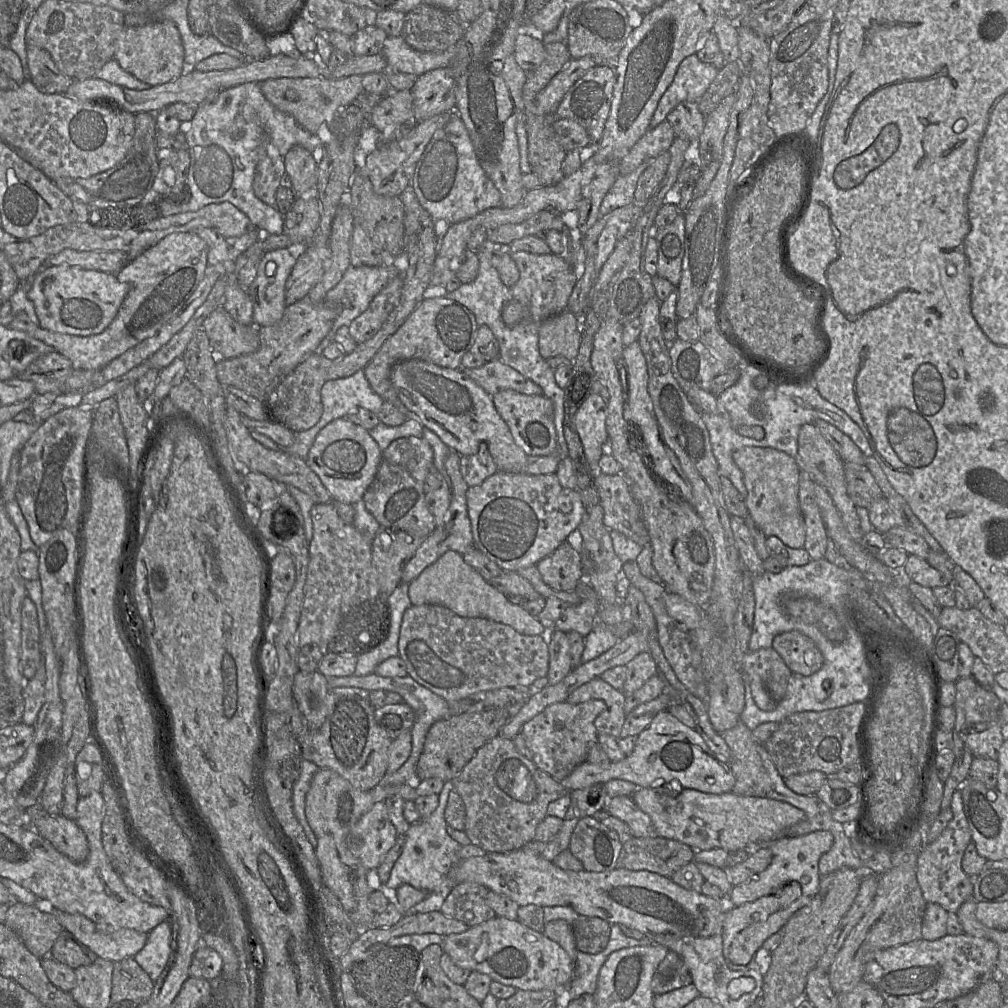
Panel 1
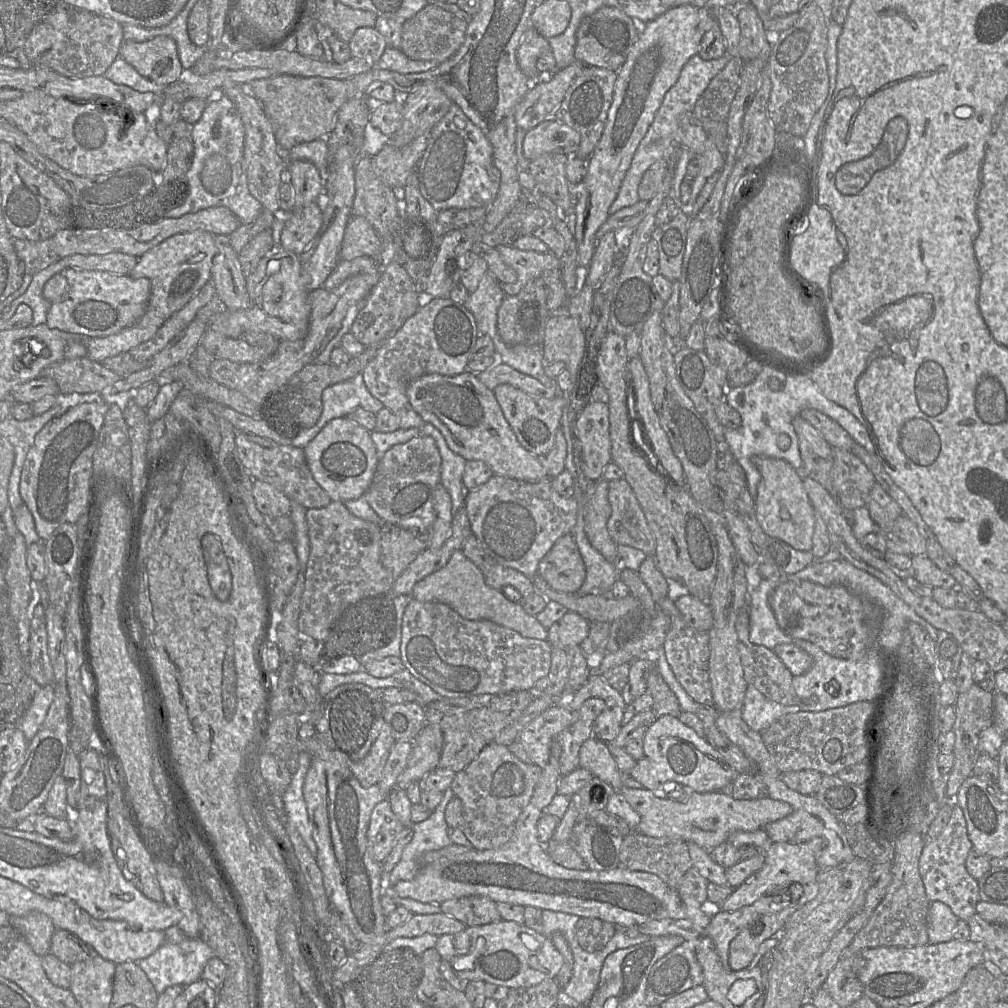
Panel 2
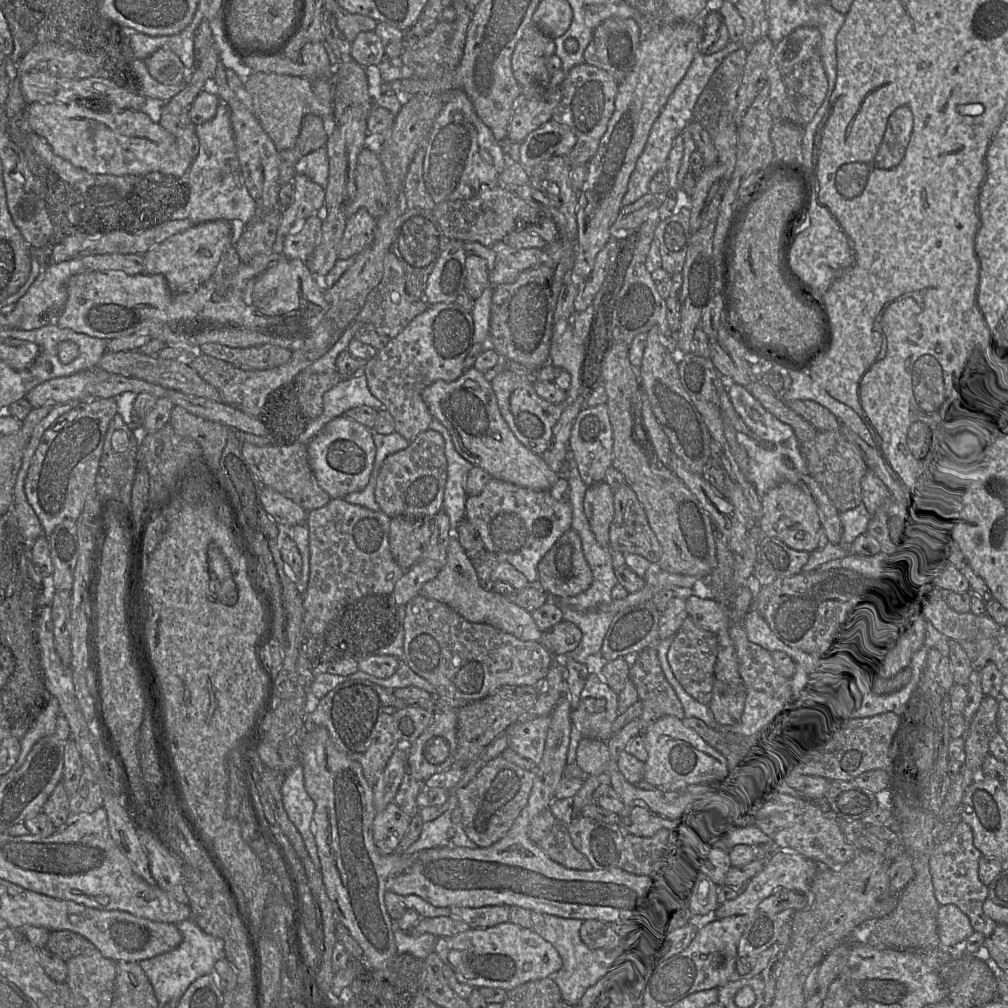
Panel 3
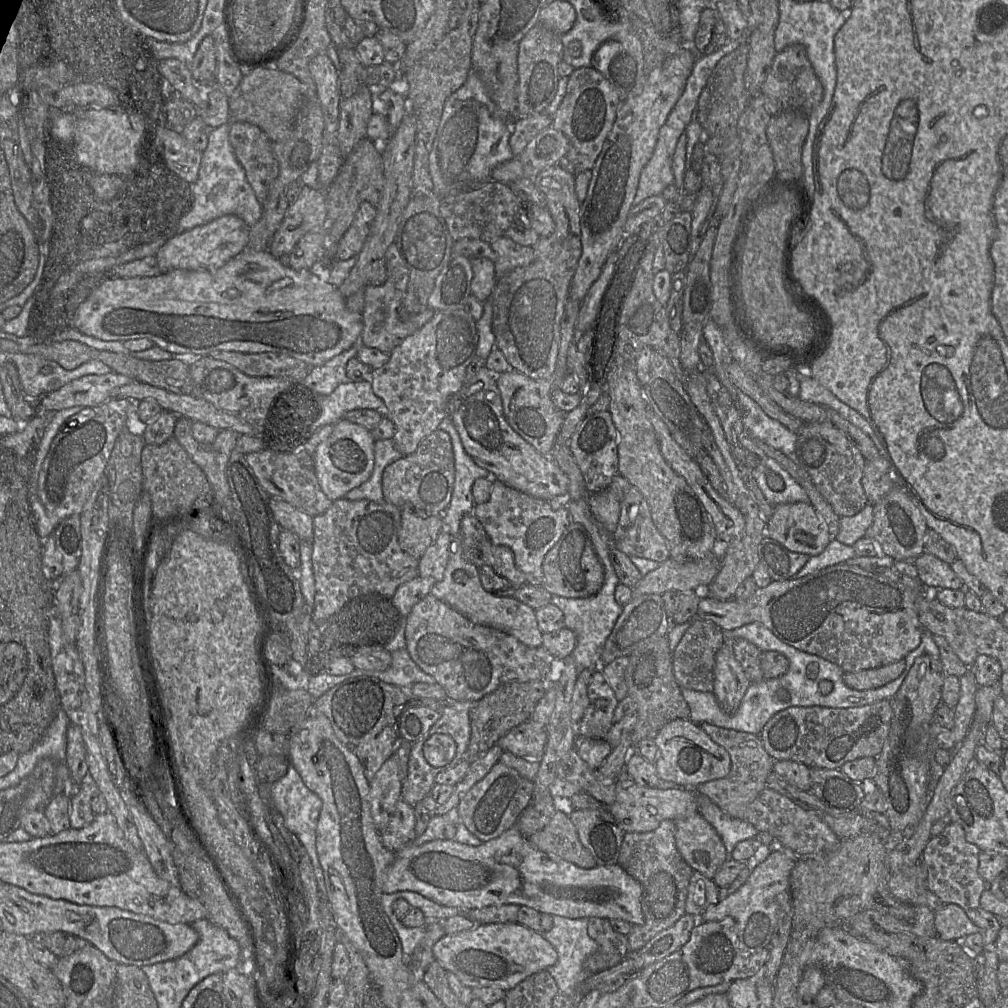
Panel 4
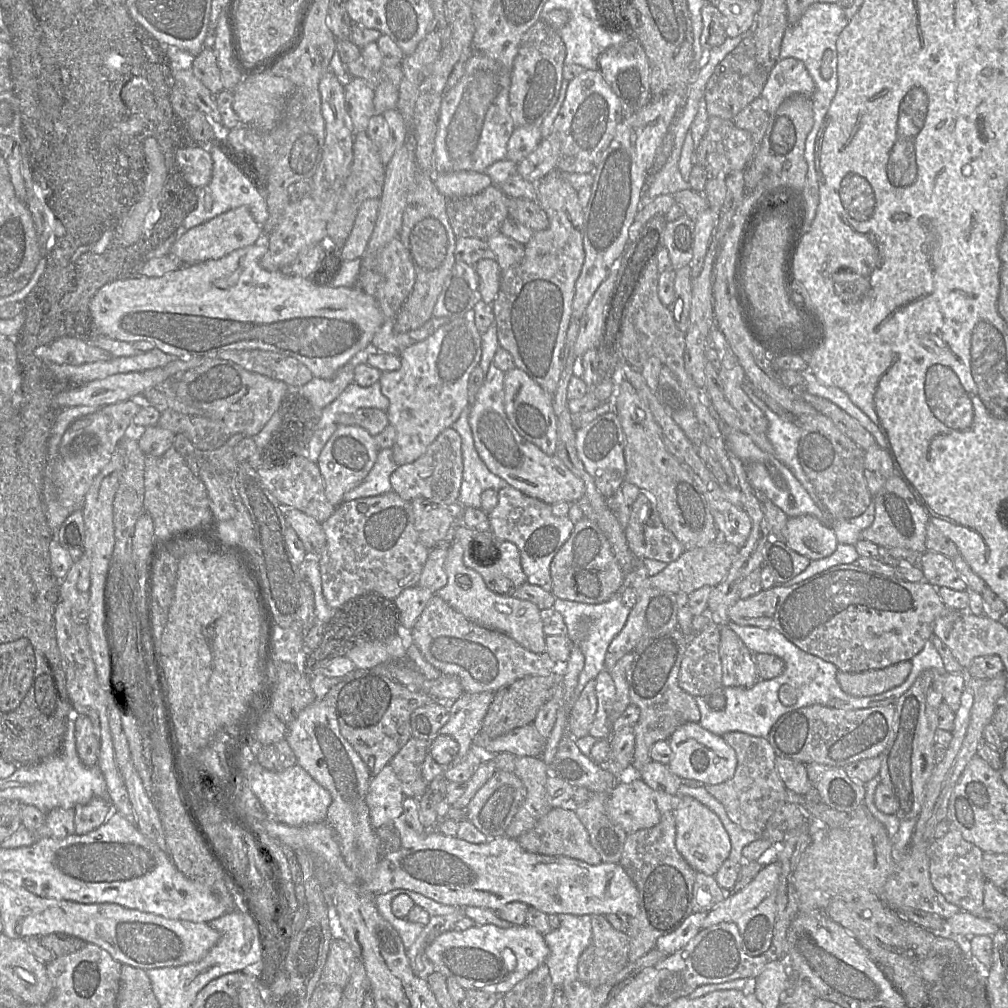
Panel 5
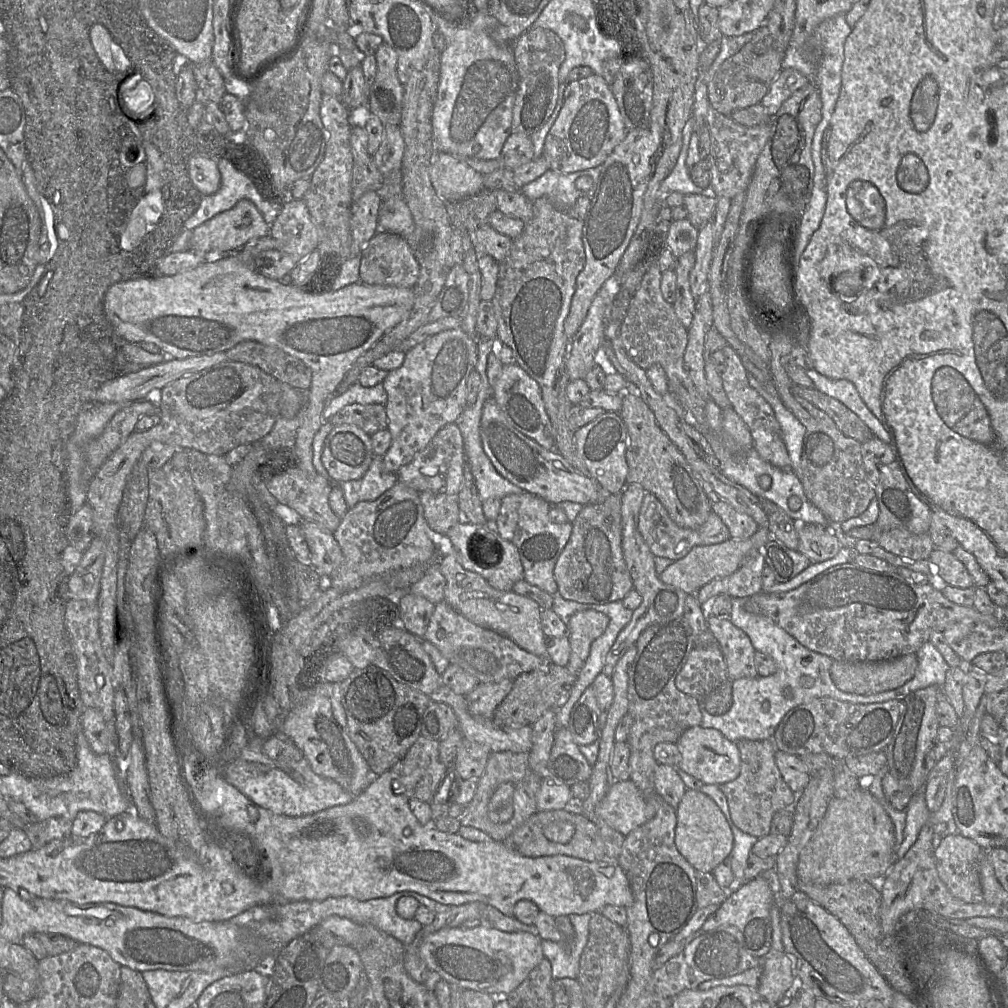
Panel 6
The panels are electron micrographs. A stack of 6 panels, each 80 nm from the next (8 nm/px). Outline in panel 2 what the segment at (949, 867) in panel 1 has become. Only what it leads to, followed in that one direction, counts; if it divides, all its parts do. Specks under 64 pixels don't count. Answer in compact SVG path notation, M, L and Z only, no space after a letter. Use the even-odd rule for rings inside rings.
M952 802L952 815L943 831L934 839L927 839L919 859L919 873L925 887L925 892L931 902L940 901L948 905L952 912L961 920L968 921L976 912L980 900L978 881L966 869L966 859L973 848L968 836L967 823L961 807Z

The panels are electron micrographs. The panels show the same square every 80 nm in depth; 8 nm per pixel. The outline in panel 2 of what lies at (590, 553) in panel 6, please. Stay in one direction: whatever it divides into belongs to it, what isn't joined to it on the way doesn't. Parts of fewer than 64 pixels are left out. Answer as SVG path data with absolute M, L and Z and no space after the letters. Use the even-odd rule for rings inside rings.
M571 533L562 536L542 558L538 574L558 592L576 593L581 588L586 569Z

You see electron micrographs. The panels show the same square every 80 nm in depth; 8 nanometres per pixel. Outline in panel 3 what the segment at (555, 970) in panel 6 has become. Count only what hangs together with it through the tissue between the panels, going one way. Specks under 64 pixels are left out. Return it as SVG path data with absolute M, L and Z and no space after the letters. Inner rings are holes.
M543 914L545 926L539 934L558 951L562 959L562 967L552 977L560 989L561 998L568 1005L575 1007L584 993L597 983L608 972L613 962L624 952L635 948L645 941L650 934L636 933L629 939L621 939L616 947L590 949L580 938L580 927L584 920L563 918L551 914Z

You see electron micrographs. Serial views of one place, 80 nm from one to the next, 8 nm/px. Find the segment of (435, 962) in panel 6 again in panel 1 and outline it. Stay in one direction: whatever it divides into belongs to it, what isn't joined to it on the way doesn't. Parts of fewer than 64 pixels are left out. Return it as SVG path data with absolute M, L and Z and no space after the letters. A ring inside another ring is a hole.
M495 916L481 924L468 927L464 932L445 936L440 946L456 966L468 971L487 974L492 980L513 986L519 990L549 989L562 991L574 976L575 963L567 952L543 932L533 930L521 924L517 919L511 920Z

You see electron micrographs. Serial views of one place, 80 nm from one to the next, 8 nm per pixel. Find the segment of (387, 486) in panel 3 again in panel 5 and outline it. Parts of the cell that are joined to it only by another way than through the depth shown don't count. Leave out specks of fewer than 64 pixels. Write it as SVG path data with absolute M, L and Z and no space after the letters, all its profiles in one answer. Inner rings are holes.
M452 428L443 430L414 462L399 466L390 476L392 491L402 499L424 498L431 502L454 507L458 502L463 473L461 437Z

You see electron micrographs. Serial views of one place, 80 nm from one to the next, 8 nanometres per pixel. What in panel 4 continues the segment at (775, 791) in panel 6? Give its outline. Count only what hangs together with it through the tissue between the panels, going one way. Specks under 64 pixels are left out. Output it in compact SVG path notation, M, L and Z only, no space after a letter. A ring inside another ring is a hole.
M706 722L699 726L715 743L727 750L731 768L726 777L703 783L696 788L696 792L708 797L730 817L745 819L748 806L767 788L766 780L773 772L775 760L765 751L759 735L721 728Z

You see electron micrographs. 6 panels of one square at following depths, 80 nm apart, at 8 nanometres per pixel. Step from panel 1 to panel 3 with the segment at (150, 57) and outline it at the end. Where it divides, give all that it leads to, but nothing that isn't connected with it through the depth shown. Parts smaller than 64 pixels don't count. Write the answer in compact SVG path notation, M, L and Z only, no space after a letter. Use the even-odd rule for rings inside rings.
M161 48L144 60L149 74L163 85L183 83L185 67L170 49Z

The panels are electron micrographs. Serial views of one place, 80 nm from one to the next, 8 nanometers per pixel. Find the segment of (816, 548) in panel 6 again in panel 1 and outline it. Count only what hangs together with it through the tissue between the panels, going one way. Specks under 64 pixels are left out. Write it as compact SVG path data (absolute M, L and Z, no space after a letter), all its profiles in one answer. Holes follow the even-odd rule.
M756 446L736 449L732 458L742 472L748 514L764 534L778 537L791 548L804 548L806 530L798 500L800 469L796 459L774 448Z

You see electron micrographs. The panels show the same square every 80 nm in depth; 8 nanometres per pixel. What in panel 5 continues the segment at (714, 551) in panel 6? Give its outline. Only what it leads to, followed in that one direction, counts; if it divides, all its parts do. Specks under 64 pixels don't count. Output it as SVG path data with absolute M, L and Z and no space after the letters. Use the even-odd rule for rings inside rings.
M716 540L705 547L685 550L677 560L667 564L661 572L649 577L650 584L674 594L690 594L703 586L715 587L726 577L737 552L736 546L723 540Z

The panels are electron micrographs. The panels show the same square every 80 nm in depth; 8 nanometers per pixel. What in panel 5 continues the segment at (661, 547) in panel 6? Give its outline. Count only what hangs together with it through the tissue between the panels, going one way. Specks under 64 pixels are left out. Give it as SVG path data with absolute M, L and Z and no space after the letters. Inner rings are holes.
M644 491L632 505L624 532L630 550L639 559L654 559L669 564L685 551L661 522L654 498Z

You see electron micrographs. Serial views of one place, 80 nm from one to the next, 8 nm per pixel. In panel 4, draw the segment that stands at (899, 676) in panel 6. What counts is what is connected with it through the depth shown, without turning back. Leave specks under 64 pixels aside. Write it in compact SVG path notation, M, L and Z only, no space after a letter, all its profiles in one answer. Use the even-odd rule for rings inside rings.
M904 659L874 669L845 673L844 683L855 690L876 689L897 679L905 669Z

